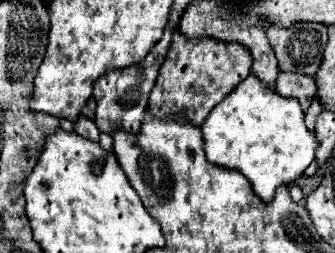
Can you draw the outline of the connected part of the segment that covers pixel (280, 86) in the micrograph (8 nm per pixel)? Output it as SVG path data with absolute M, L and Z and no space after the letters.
M279 73L279 79L277 79L277 87L275 91L283 97L295 97L299 99L301 107L303 107L303 113L309 109L311 101L315 99L315 79L313 77L307 77L307 75L297 75L297 73Z

